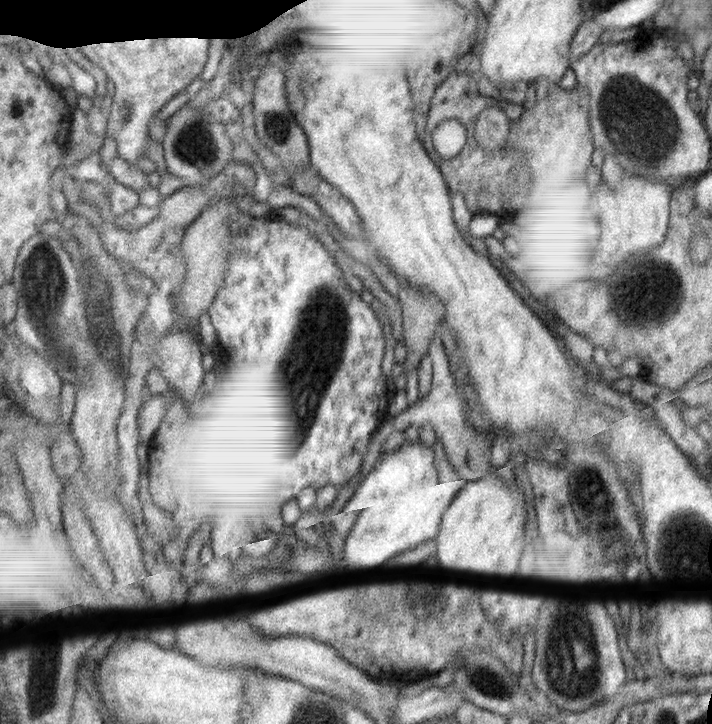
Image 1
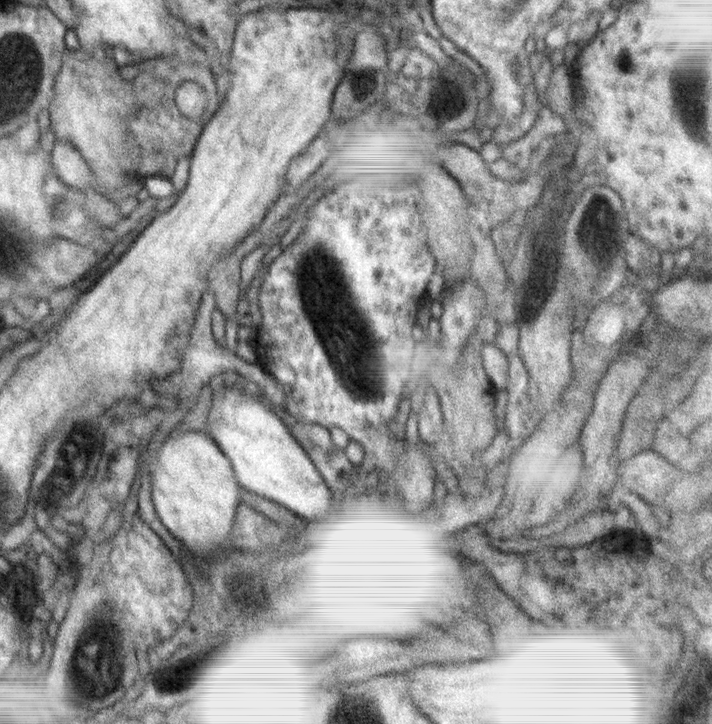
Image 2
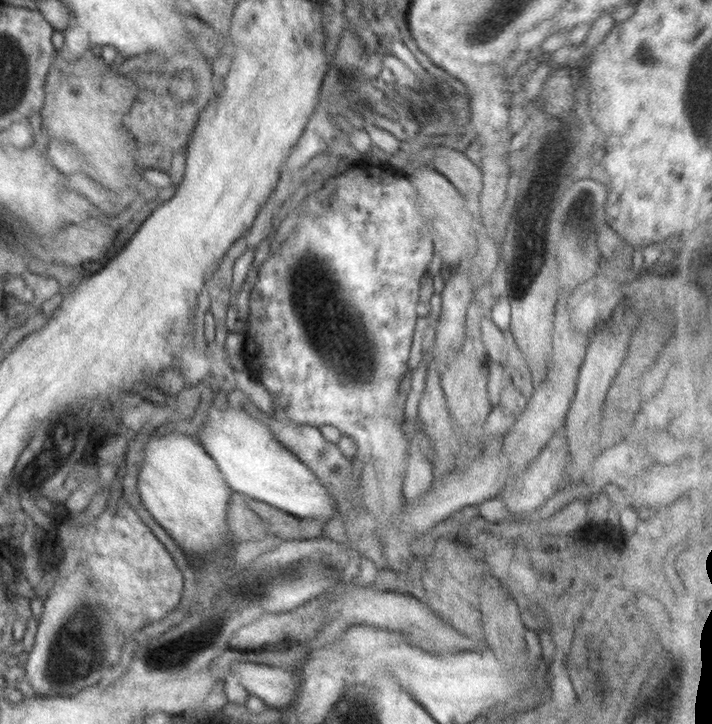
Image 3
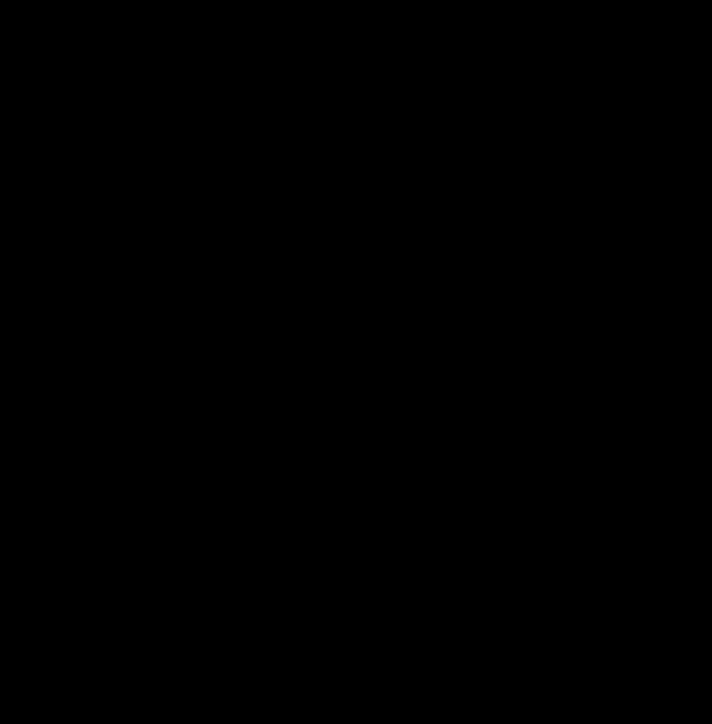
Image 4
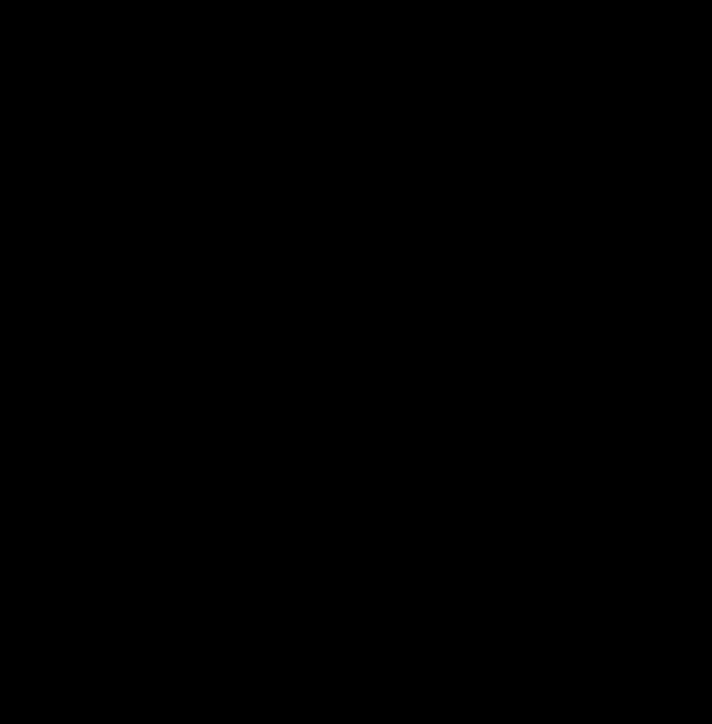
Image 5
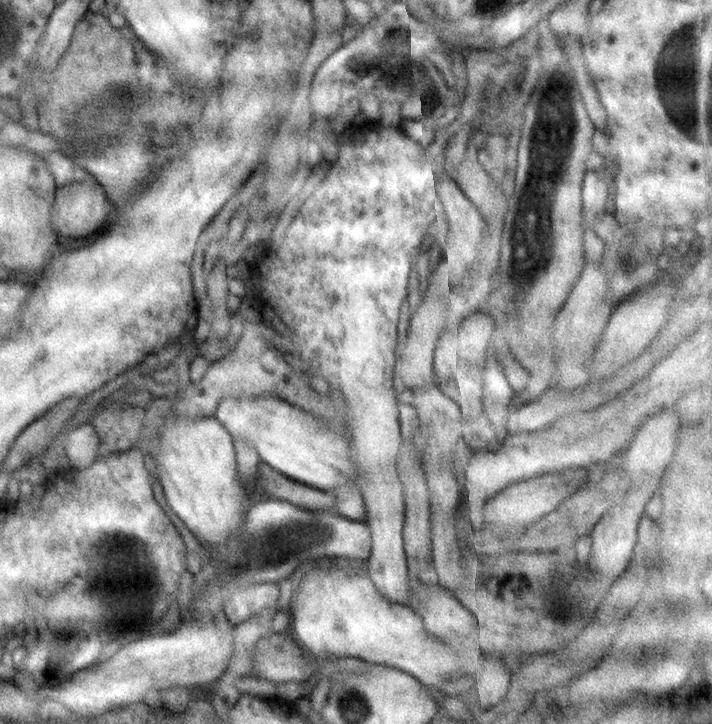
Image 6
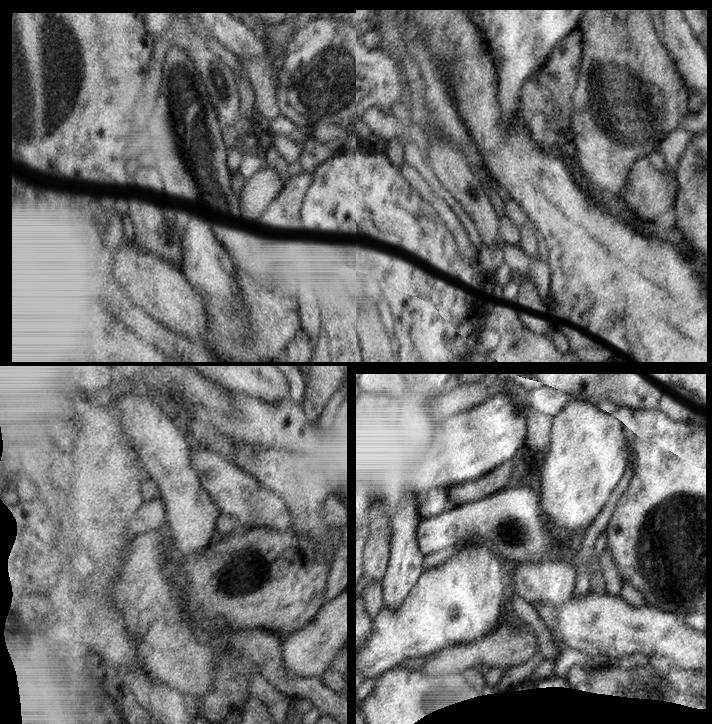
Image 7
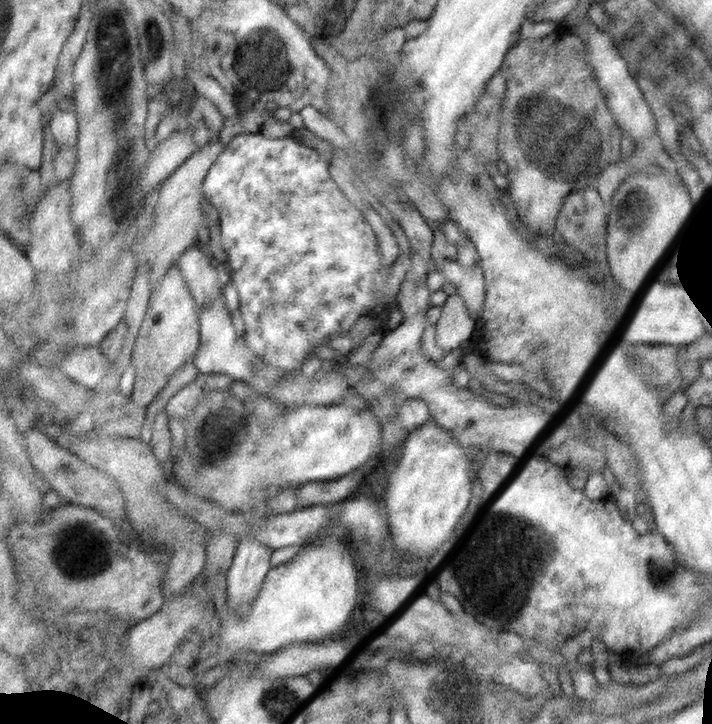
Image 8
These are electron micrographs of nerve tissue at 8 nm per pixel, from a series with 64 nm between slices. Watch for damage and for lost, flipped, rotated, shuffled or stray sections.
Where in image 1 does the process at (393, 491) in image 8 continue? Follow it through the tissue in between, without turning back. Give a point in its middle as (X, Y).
(481, 545)

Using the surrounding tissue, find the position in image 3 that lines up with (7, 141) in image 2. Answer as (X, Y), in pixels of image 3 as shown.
(1, 134)

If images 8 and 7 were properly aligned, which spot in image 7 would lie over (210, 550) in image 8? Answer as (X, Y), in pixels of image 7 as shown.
(366, 564)

